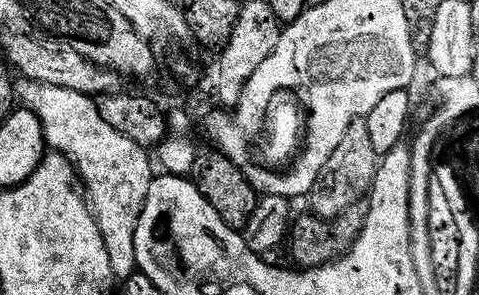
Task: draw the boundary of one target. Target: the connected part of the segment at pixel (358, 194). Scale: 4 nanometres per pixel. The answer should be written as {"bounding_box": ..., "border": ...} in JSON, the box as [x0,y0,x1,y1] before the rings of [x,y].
{"bounding_box":[308,119,380,220],"border":[[[365,119],[353,120],[348,130],[344,130],[344,138],[340,138],[336,150],[332,150],[328,162],[324,162],[324,170],[320,170],[308,194],[309,211],[316,216],[323,216],[325,220],[330,220],[333,216],[339,216],[341,212],[348,210],[352,202],[363,199],[374,185],[379,159],[380,153],[376,150],[376,146],[372,146]]]}

